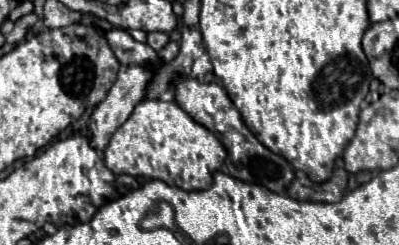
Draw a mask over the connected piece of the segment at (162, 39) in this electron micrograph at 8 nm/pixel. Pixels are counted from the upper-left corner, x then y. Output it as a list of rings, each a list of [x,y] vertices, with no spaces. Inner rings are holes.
[[[147,33],[147,45],[151,45],[155,51],[163,49],[169,41],[169,35],[167,33]]]

